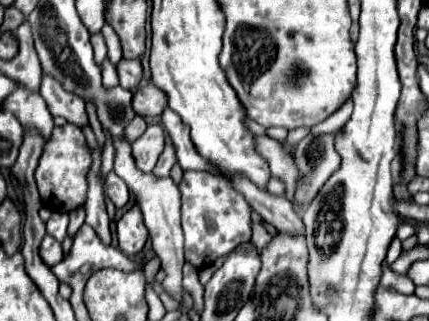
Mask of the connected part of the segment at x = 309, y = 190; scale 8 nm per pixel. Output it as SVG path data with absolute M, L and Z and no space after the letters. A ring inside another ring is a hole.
M340 131L336 133L328 133L328 135L306 135L292 151L296 169L300 171L300 183L304 183L304 187L300 187L300 191L296 191L296 203L302 205L302 211L306 211L308 203L318 195L320 187L330 179L332 171L336 171L336 167L340 167L340 155L334 149L334 139Z

